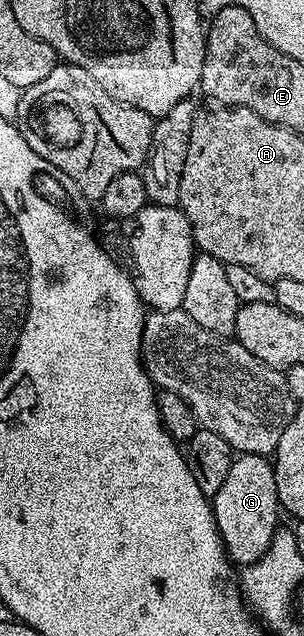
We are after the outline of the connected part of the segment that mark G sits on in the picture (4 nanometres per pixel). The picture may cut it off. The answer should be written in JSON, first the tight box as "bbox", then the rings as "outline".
{"bbox":[211,453,281,566],"outline":[[[245,453],[234,457],[231,471],[211,503],[230,560],[239,566],[253,564],[268,550],[279,527],[281,507],[272,461],[266,456]]]}

